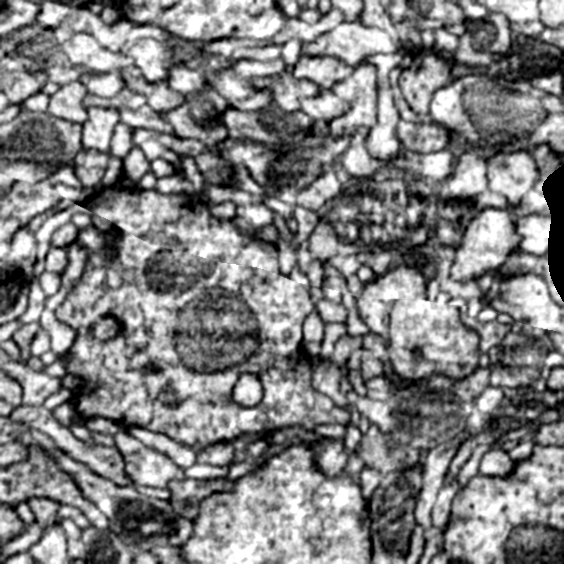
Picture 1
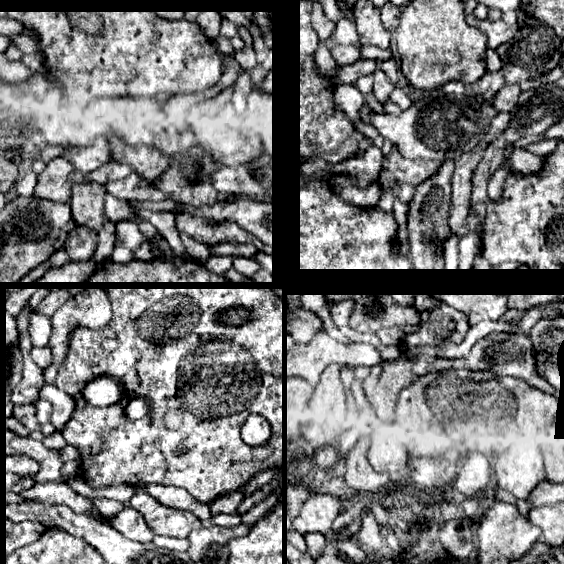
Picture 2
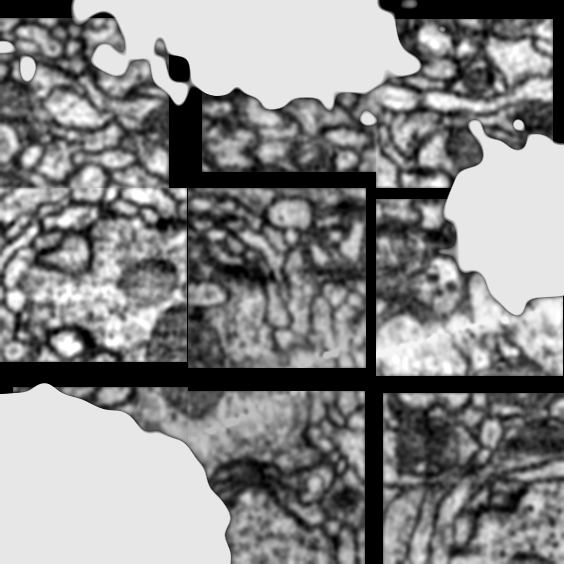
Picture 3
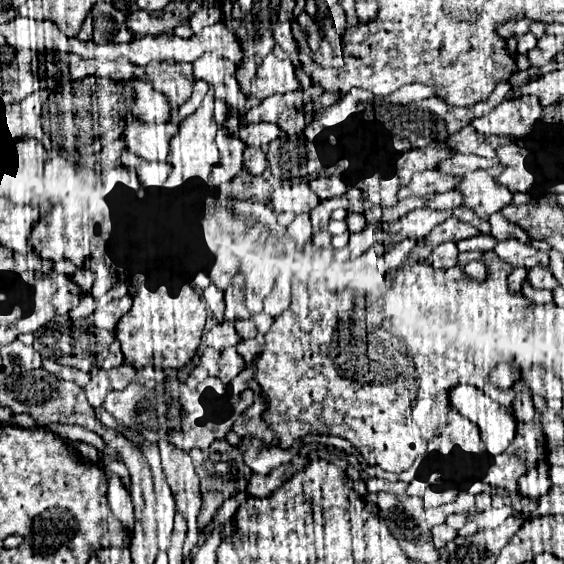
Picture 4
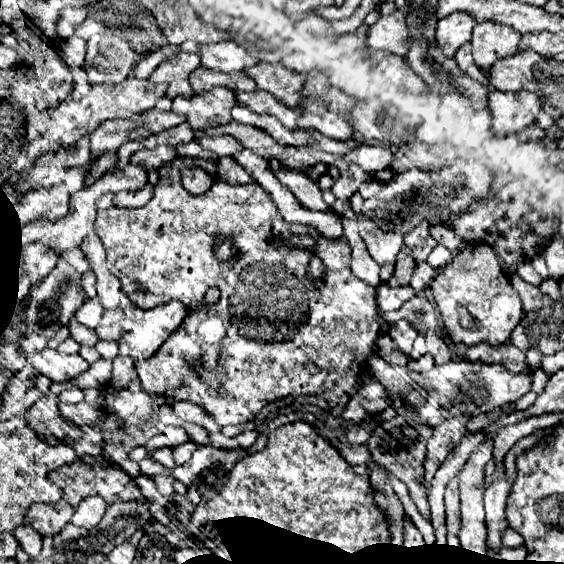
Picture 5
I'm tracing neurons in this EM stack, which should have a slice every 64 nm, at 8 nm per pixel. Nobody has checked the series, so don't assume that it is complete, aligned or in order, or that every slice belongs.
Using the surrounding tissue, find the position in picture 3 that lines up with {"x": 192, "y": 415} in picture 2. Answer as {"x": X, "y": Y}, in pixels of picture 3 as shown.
{"x": 171, "y": 404}

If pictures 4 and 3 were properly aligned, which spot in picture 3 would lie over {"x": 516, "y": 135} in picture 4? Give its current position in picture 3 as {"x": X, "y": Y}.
{"x": 67, "y": 128}

